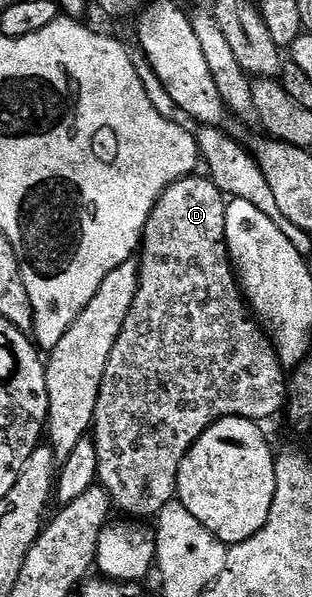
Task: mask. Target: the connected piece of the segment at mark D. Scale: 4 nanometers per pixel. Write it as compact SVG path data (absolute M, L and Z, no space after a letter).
M197 176L182 177L174 185L168 185L153 205L151 215L145 224L145 232L141 234L135 303L131 303L131 311L123 323L123 331L119 331L119 339L115 339L115 347L109 356L107 371L99 387L99 399L95 407L91 438L93 437L92 448L95 450L96 480L100 488L109 492L110 502L116 508L118 505L123 512L130 513L128 516L133 519L156 518L161 508L177 497L177 472L183 459L189 454L190 447L197 442L199 435L203 435L203 431L207 431L225 417L242 417L248 421L265 423L268 417L275 416L277 412L280 414L284 410L287 400L286 370L281 368L281 360L273 350L273 343L269 340L268 333L251 312L241 292L237 274L229 260L229 249L225 246L227 197L208 176Z

